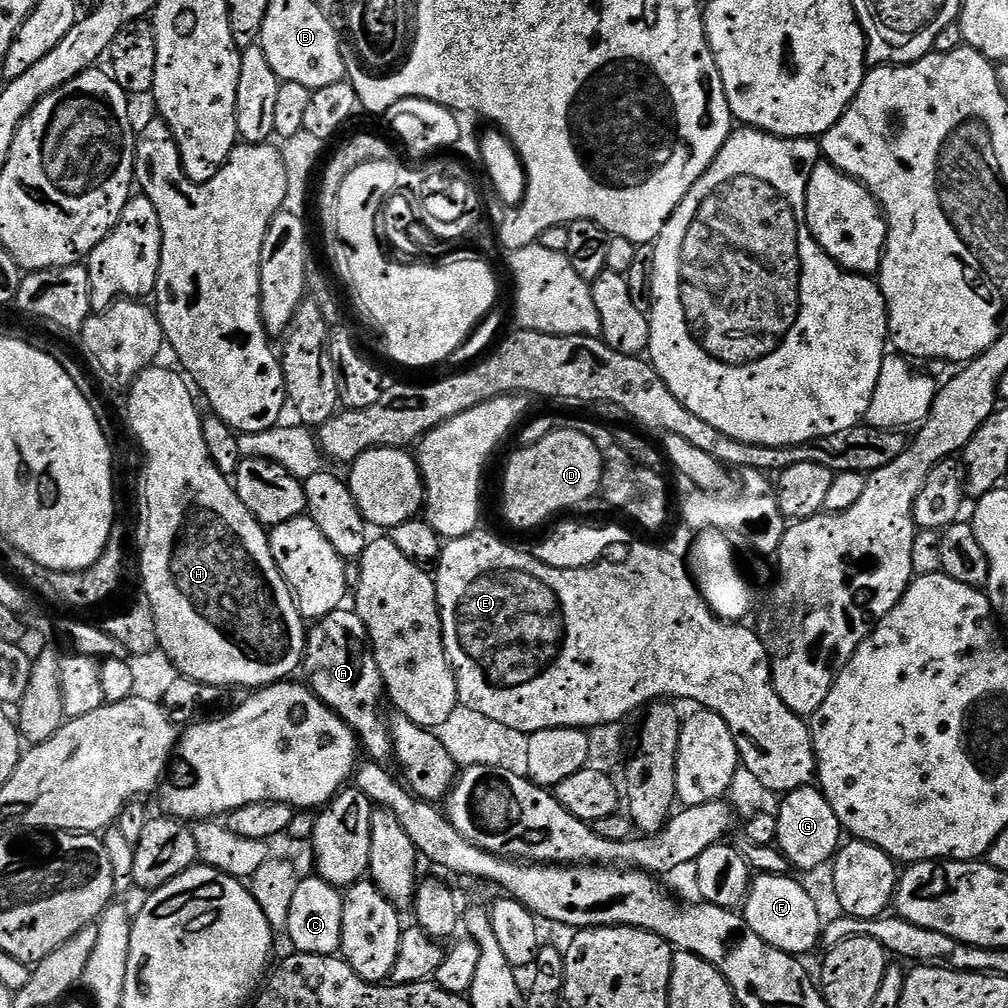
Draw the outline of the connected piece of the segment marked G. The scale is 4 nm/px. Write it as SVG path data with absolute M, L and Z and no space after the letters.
M805 786L787 793L781 800L775 815L778 822L777 847L794 868L814 870L822 865L825 867L839 851L840 836L843 837L844 831L824 793L817 787Z

